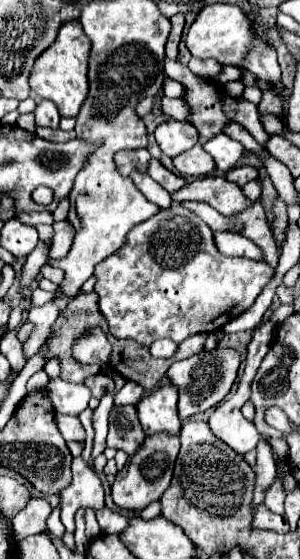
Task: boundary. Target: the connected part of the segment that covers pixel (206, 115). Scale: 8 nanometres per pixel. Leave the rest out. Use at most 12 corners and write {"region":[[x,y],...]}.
{"region":[[165,58],[165,74],[187,86],[187,118],[199,142],[219,134],[227,116],[213,80]]}

